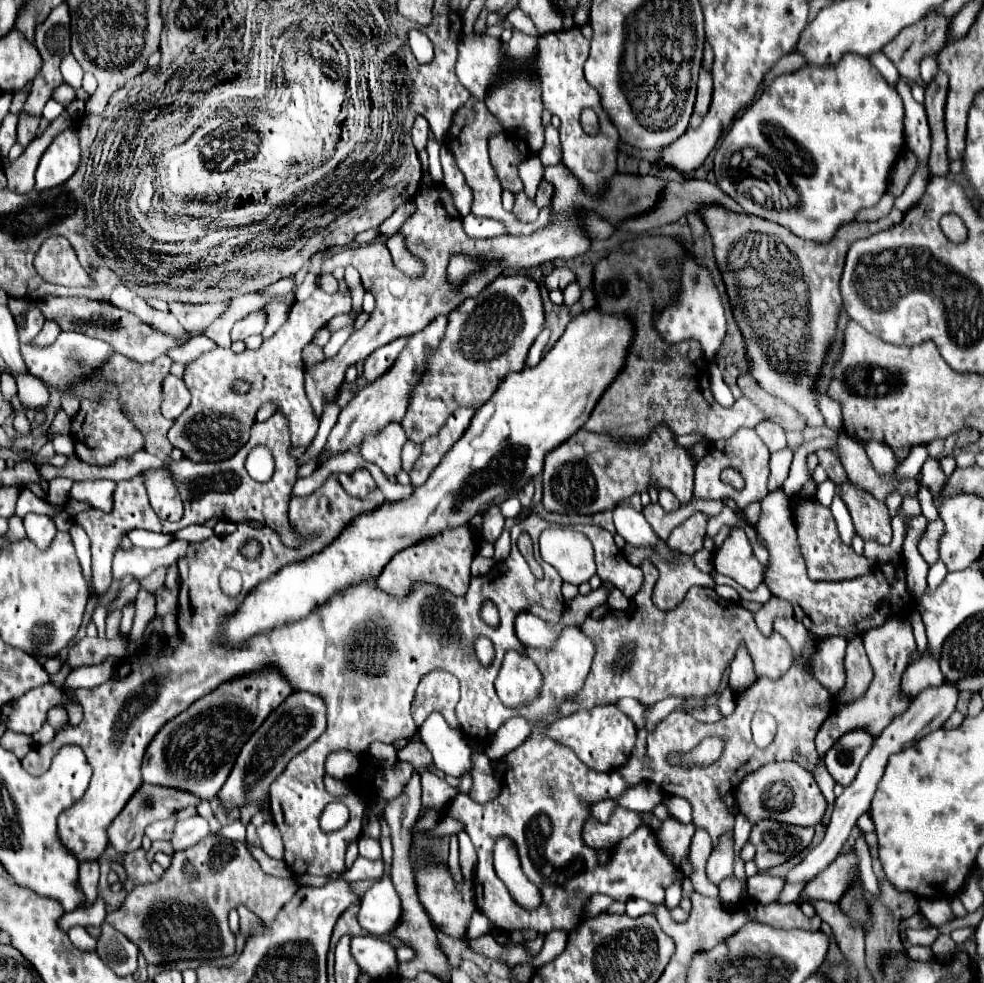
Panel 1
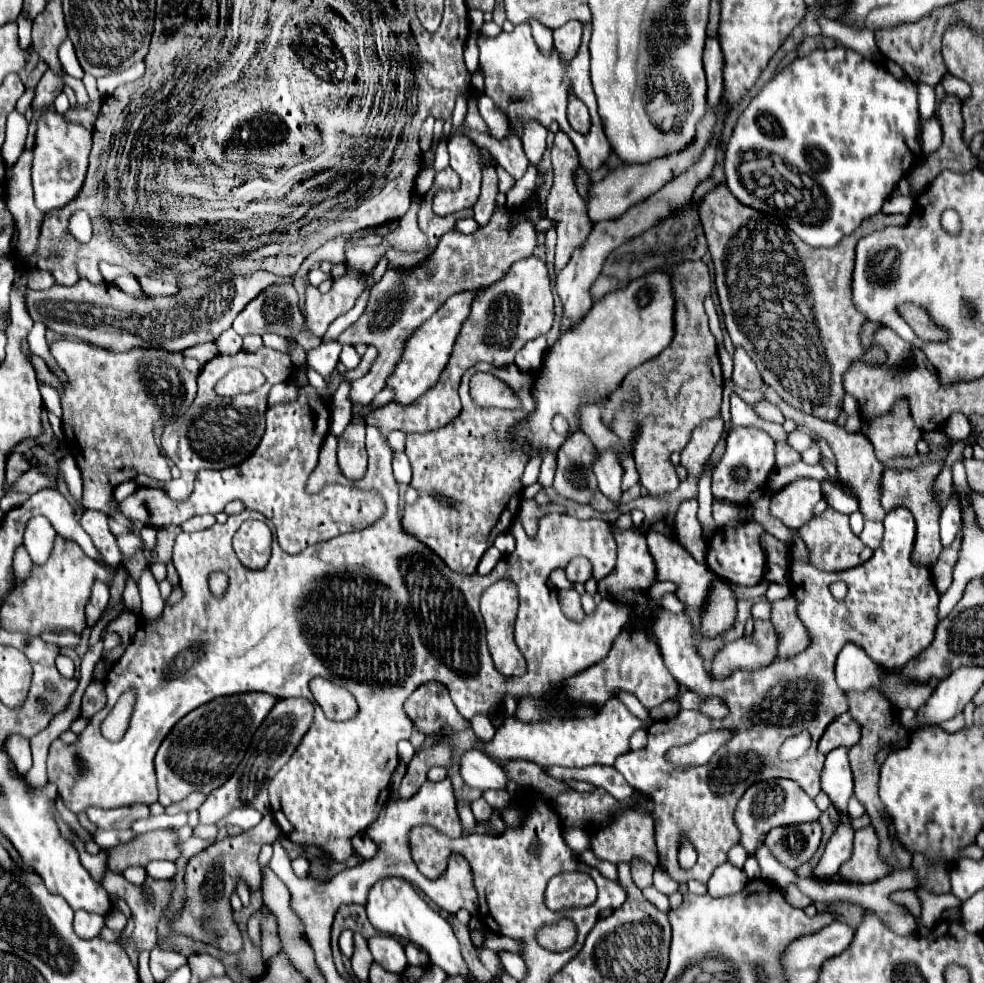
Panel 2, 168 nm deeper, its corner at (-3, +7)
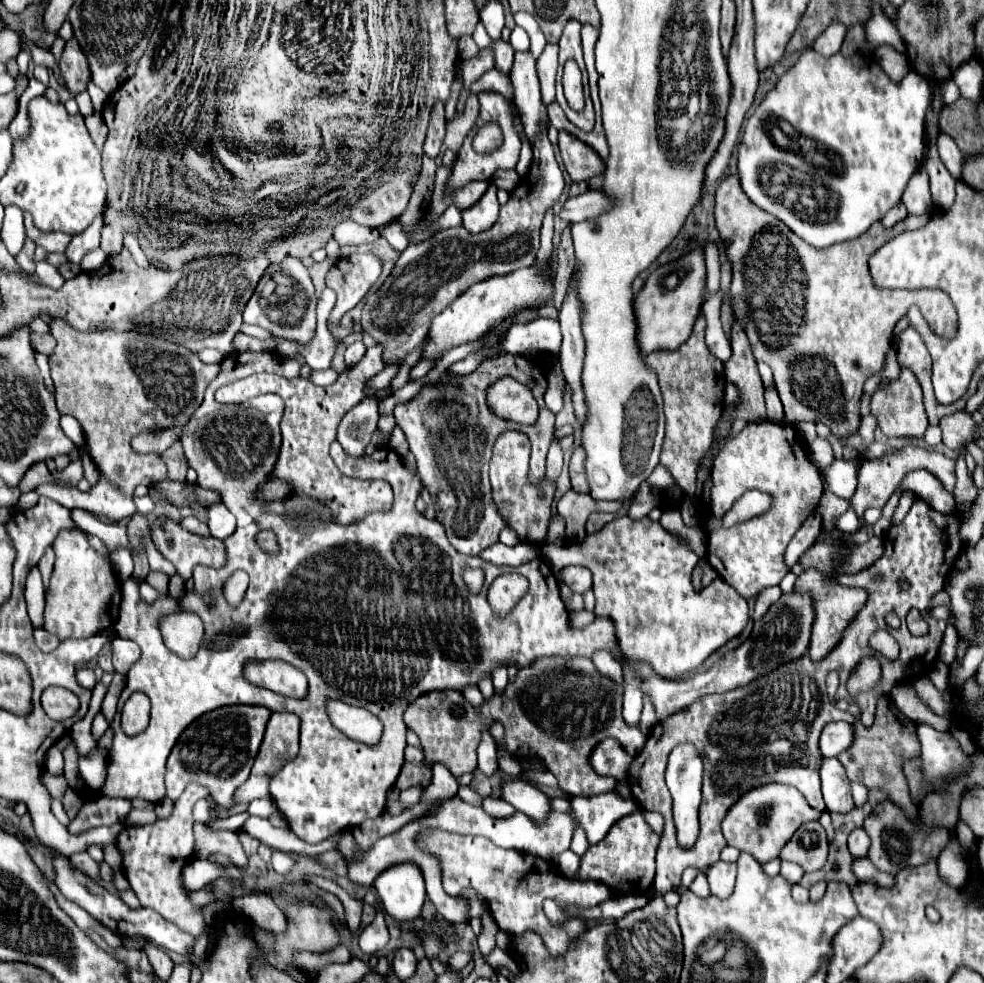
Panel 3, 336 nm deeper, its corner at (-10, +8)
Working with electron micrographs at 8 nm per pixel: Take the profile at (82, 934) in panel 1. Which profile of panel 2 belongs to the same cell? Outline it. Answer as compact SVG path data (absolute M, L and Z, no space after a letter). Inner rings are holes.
M78 910L74 914L74 932L80 938L96 938L100 934L100 930L104 928L104 918L100 914L92 914L92 912L82 912Z

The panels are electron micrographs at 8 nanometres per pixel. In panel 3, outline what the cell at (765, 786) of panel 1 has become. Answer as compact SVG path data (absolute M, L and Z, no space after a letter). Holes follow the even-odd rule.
M769 783L747 791L733 807L729 807L721 829L727 839L727 845L739 849L741 853L753 855L759 863L767 863L779 857L781 847L803 823L817 821L819 817L821 813L809 807L809 803L795 787L783 783Z

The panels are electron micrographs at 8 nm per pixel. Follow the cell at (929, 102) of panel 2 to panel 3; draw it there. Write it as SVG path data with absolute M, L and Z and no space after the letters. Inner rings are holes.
M951 79L945 81L945 83L943 83L943 101L945 101L945 105L947 105L947 103L953 105L959 97L961 97L961 93L959 93L957 85L955 85Z

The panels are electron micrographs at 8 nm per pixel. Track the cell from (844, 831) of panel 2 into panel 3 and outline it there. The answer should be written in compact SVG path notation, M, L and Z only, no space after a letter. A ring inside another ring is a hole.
M865 857L865 859L853 859L853 873L857 875L859 881L863 883L873 883L873 885L883 885L892 887L895 882L893 875L883 875L875 869L875 865Z

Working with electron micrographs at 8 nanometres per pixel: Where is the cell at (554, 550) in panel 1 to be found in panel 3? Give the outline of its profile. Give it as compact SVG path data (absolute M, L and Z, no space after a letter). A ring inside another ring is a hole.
M565 567L561 571L561 581L567 583L573 593L585 593L591 589L591 571L585 567Z

